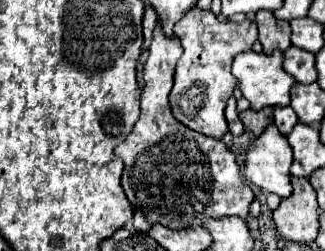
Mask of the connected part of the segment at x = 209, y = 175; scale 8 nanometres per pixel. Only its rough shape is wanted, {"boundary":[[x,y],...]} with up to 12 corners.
{"boundary":[[157,22],[141,116],[115,156],[151,224],[247,218],[223,140],[169,108],[183,48]]}

